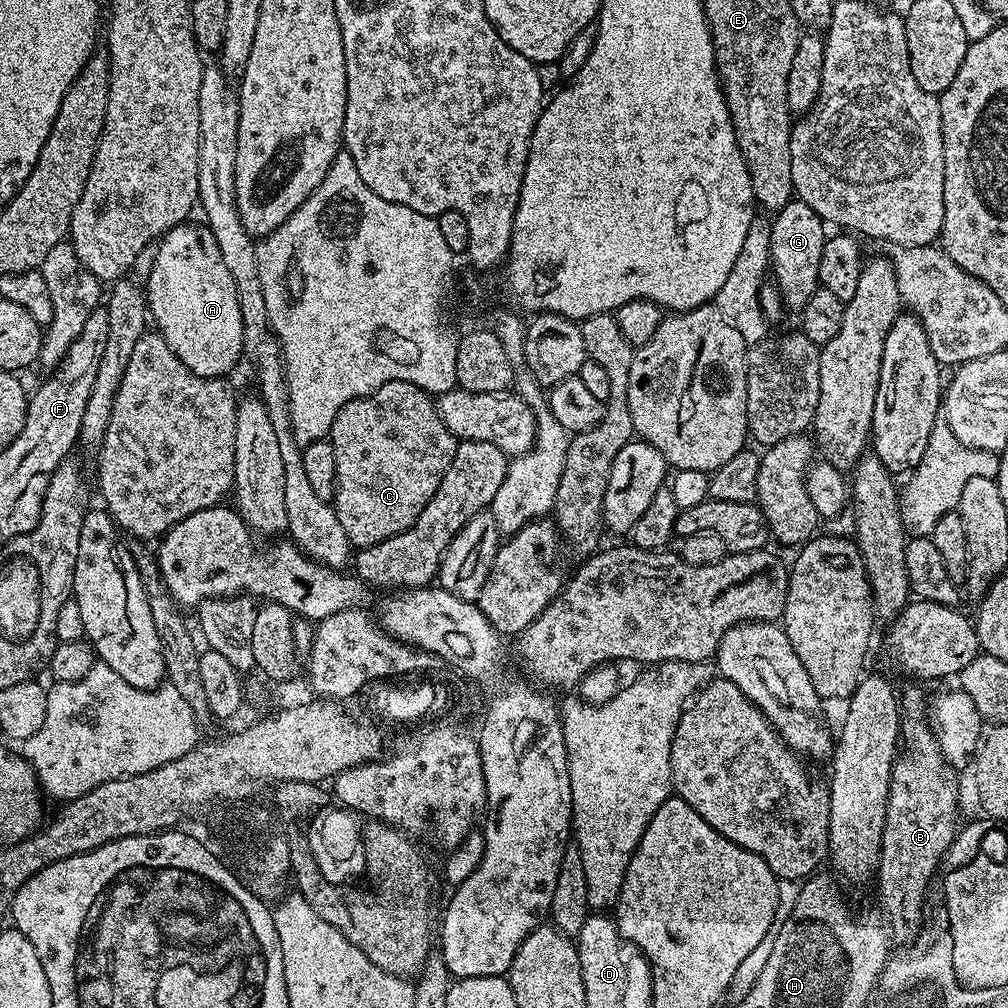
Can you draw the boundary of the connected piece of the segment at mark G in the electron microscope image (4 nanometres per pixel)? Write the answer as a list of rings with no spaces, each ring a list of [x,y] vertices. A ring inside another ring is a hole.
[[[793,198],[781,212],[770,220],[770,276],[780,292],[783,307],[799,310],[810,302],[810,294],[820,287],[818,262],[822,258],[822,246],[826,239],[826,225],[806,202]],[[825,231],[825,232],[824,232]],[[774,279],[776,280],[774,280]]]

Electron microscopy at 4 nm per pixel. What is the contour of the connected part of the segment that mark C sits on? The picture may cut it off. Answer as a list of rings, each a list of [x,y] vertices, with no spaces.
[[[386,382],[386,386],[374,390],[370,395],[346,402],[346,406],[342,406],[342,410],[338,410],[338,414],[334,418],[330,439],[336,455],[334,507],[338,514],[338,522],[342,522],[342,530],[346,530],[346,538],[356,550],[369,548],[378,542],[386,542],[386,538],[394,538],[394,534],[402,534],[402,530],[414,526],[418,514],[422,514],[422,510],[426,510],[426,502],[430,502],[430,498],[434,498],[434,490],[438,490],[438,486],[442,482],[442,474],[446,474],[446,470],[450,470],[450,462],[454,458],[458,443],[456,437],[450,434],[450,430],[446,430],[436,409],[436,400],[429,393],[423,392],[420,385],[406,382]]]

